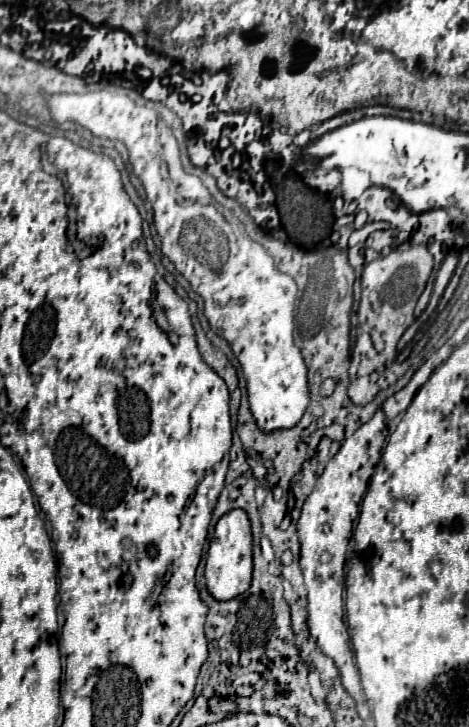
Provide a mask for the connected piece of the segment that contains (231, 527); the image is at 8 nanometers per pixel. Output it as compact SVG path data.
M242 508L226 512L214 532L214 542L210 542L206 558L206 588L216 600L232 600L242 594L252 580L252 530L250 518Z

